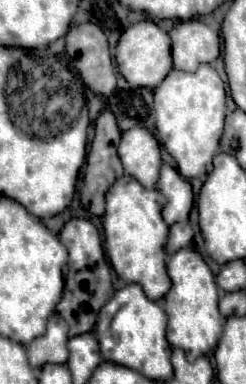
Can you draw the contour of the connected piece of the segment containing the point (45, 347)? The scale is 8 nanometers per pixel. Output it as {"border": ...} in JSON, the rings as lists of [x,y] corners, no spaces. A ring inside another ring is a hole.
{"border":[[[53,314],[47,322],[47,332],[27,346],[31,368],[41,368],[47,362],[65,364],[69,358],[67,340],[67,322],[59,314]]]}

